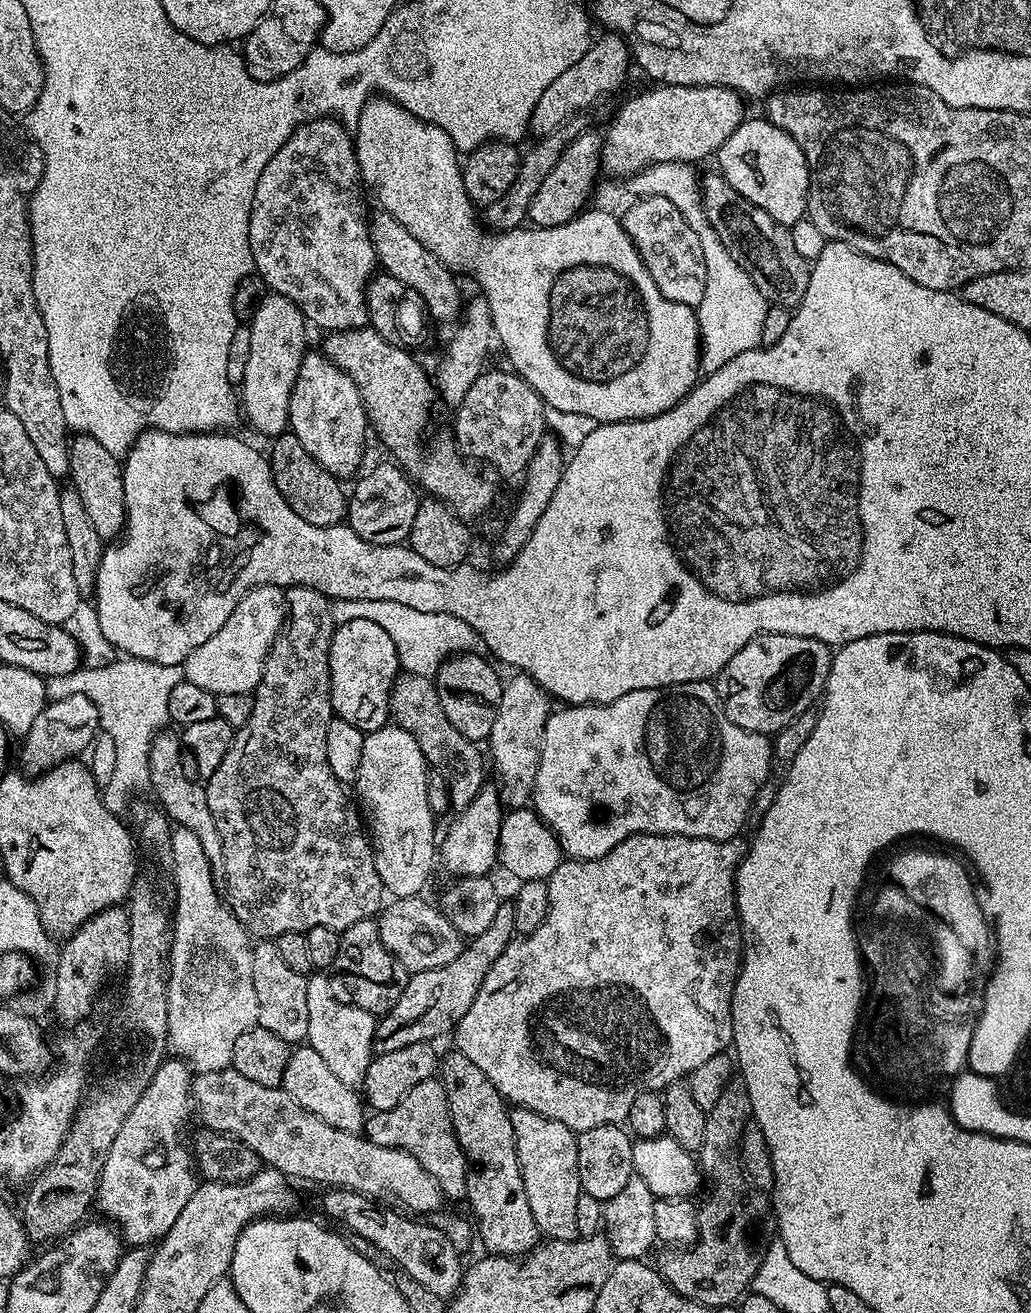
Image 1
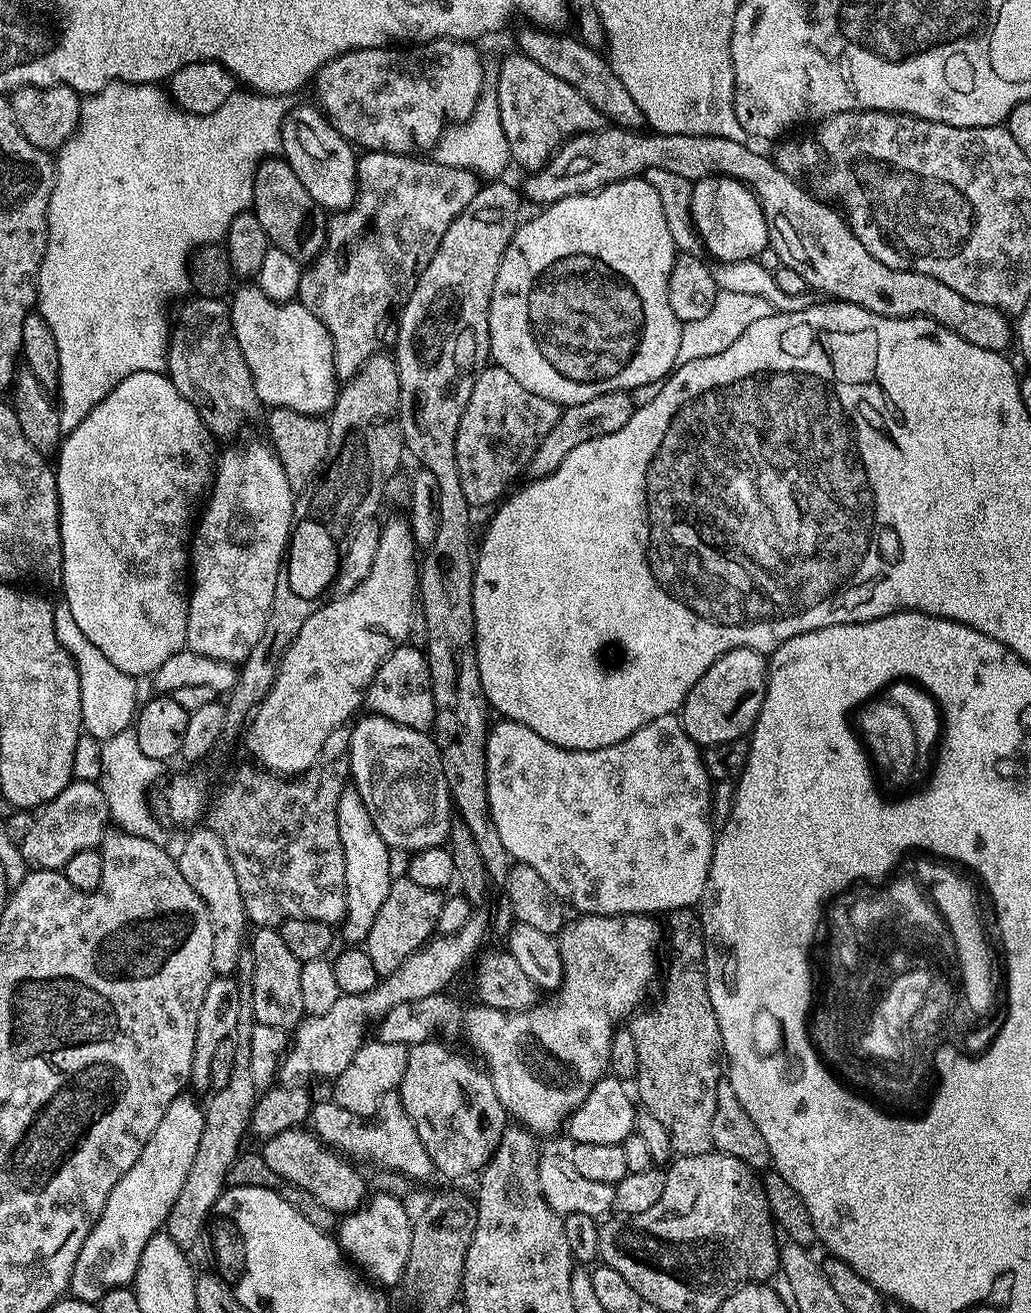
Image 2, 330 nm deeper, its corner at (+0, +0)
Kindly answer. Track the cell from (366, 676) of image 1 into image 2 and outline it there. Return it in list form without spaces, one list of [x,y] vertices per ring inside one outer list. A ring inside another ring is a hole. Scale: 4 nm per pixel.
[[[412,647],[395,648],[386,658],[386,662],[382,662],[368,691],[364,693],[364,704],[369,713],[385,716],[402,726],[410,726],[410,730],[431,733],[434,722],[434,694],[428,658],[421,649],[419,652]]]

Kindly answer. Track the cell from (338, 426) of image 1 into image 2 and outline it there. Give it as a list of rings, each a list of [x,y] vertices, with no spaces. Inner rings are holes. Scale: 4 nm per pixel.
[[[258,286],[251,287],[237,287],[231,293],[230,311],[234,338],[242,346],[261,405],[319,417],[331,413],[336,404],[338,377],[334,370],[334,346],[326,326],[304,304],[277,302],[262,294]]]

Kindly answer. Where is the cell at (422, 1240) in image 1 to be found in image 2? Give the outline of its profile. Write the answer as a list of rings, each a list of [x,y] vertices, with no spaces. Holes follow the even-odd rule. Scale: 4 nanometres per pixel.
[[[307,1127],[291,1128],[282,1130],[282,1134],[274,1134],[274,1138],[263,1141],[262,1155],[266,1166],[270,1166],[270,1170],[274,1170],[278,1178],[294,1186],[302,1186],[302,1190],[306,1190],[306,1194],[322,1202],[326,1210],[347,1214],[359,1208],[366,1199],[364,1176],[356,1169],[359,1167],[325,1144]]]

